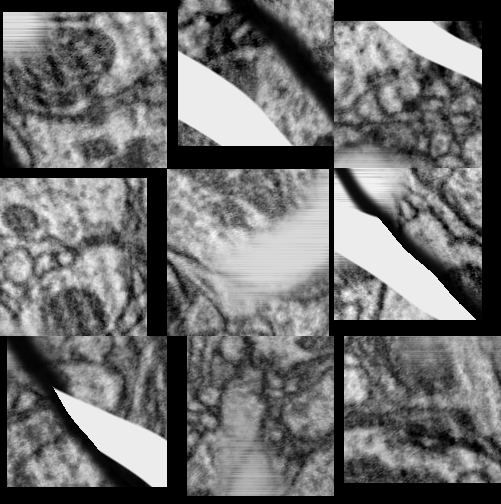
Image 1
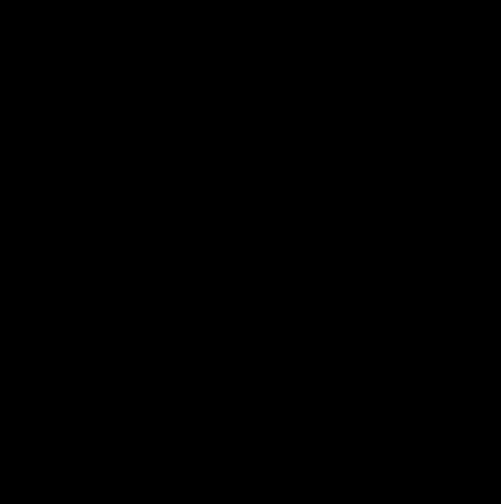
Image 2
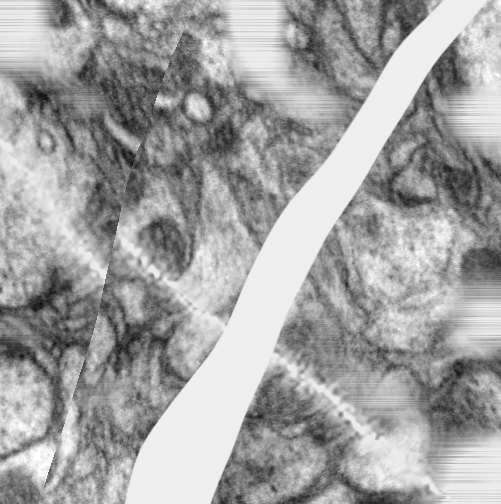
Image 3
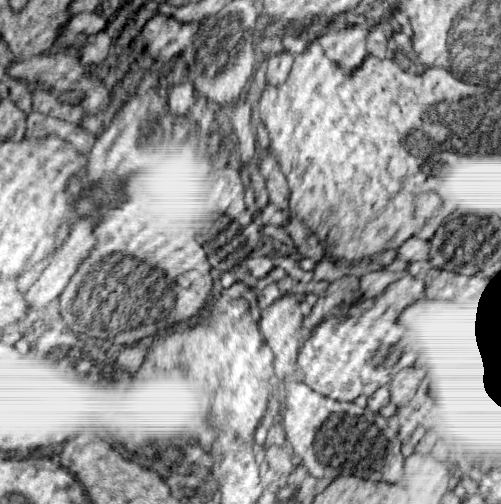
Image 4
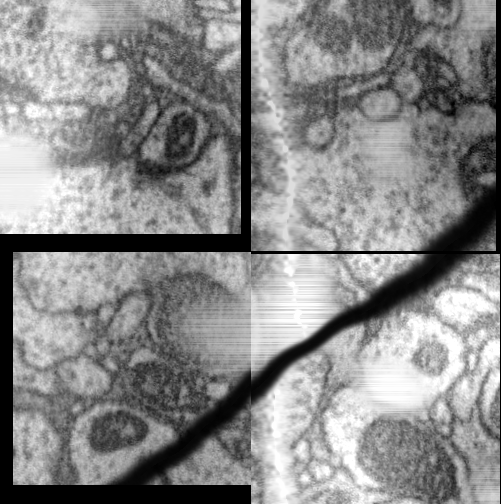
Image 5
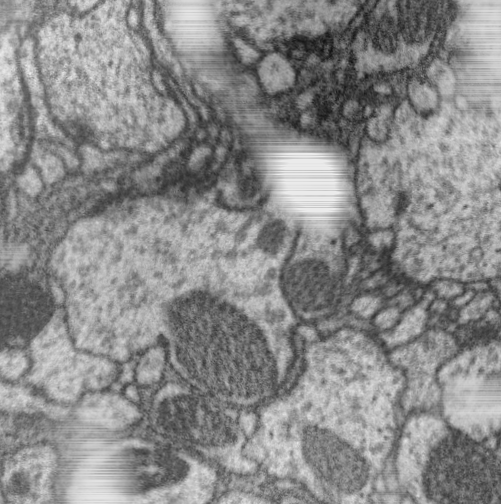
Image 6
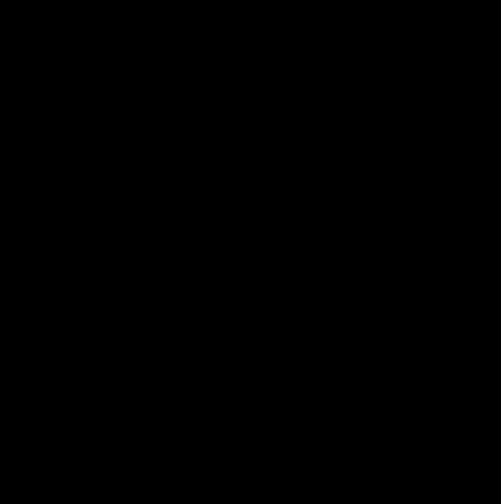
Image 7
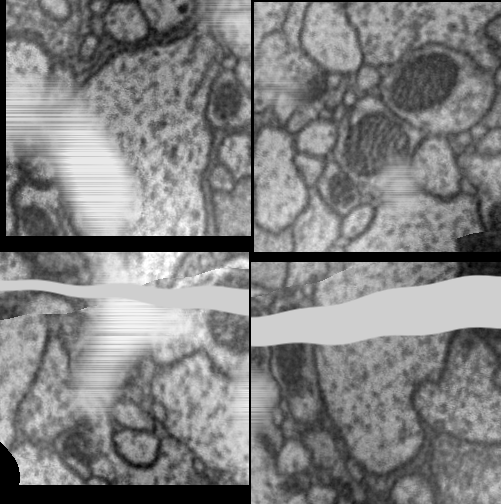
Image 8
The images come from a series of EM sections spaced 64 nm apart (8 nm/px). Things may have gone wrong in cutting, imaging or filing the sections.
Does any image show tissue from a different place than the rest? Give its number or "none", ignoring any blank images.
8

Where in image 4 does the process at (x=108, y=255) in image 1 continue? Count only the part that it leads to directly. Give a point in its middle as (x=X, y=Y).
(x=335, y=438)

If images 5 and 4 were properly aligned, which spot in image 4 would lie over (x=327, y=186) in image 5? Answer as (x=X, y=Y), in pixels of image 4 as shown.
(x=286, y=119)

